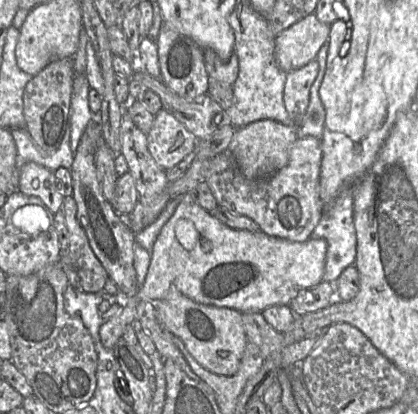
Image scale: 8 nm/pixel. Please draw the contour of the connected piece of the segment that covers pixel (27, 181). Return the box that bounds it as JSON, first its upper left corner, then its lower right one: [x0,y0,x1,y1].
[17,162,64,215]

